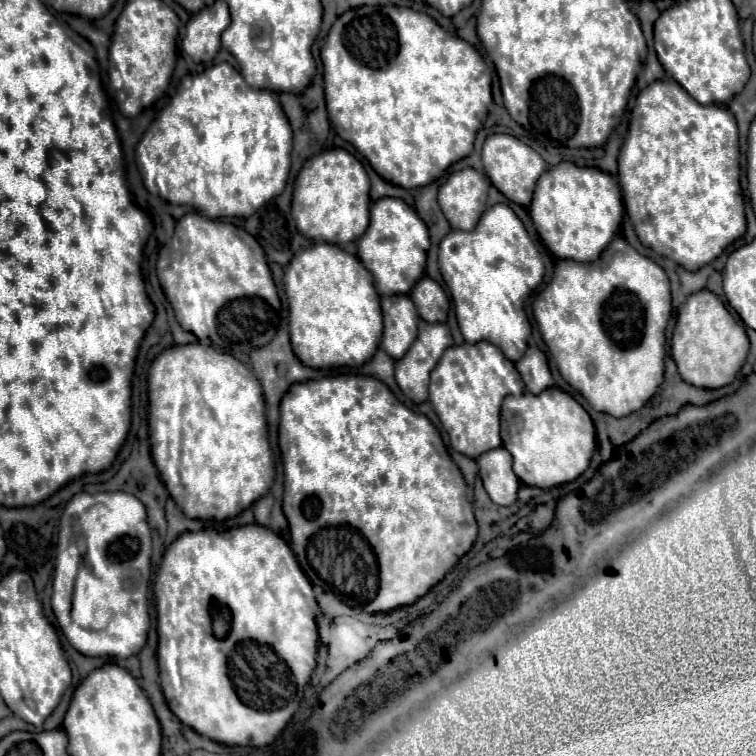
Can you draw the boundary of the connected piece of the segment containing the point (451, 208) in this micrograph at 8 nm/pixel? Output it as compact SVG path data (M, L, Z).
M462 168L448 176L438 190L438 204L452 228L472 230L486 210L488 180L474 168Z

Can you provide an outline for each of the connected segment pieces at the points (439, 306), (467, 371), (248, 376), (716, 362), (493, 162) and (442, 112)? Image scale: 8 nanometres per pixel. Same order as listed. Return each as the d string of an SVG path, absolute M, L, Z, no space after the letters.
M428 276L420 278L420 282L416 282L416 286L412 288L410 298L412 298L412 302L416 302L416 310L422 320L446 322L450 302L438 282L434 282Z
M490 342L448 348L430 378L430 404L450 438L450 446L470 458L478 458L502 444L500 404L504 396L520 396L522 392L524 384L514 362L504 358L504 354Z
M202 344L166 348L152 362L148 378L148 398L152 460L170 496L188 518L214 518L217 521L225 521L226 518L238 516L242 510L252 506L270 490L274 480L274 464L268 444L264 396L258 378L246 364L242 364L230 354L216 352L214 348Z
M700 290L692 294L678 310L672 336L672 358L680 376L700 388L722 388L734 380L748 354L748 336L744 326L728 312L716 294Z
M510 134L488 136L484 142L484 148L482 148L482 162L484 162L484 172L490 178L490 182L508 200L512 200L520 206L528 206L532 202L532 190L534 190L540 174L546 170L546 162L540 158L540 154Z
M360 6L332 24L322 48L326 108L332 128L350 142L390 184L406 190L440 178L444 170L472 152L482 120L492 104L490 68L476 48L446 32L424 12L402 6Z

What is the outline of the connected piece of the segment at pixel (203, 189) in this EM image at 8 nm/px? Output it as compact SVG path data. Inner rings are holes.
M220 62L206 68L202 74L188 74L180 80L168 106L138 142L136 160L150 194L170 204L188 204L208 218L248 218L268 200L282 194L290 172L290 152L292 126L276 96L268 90L248 86L238 70L228 62Z

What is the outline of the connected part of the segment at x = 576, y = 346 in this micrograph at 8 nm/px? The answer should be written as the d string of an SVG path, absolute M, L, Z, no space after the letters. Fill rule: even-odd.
M616 236L594 262L560 260L552 282L534 298L532 314L562 378L576 388L594 410L614 418L640 410L658 390L664 376L664 328L668 326L670 280L650 258L638 254L622 236Z

